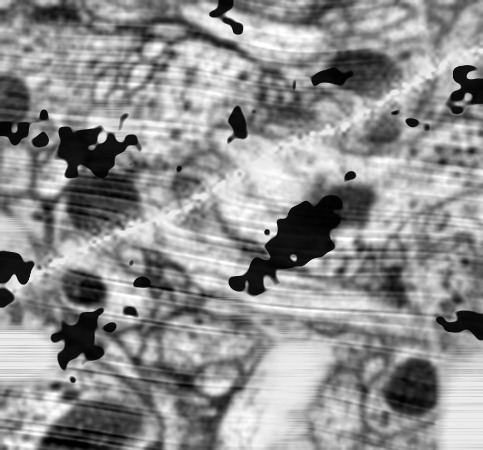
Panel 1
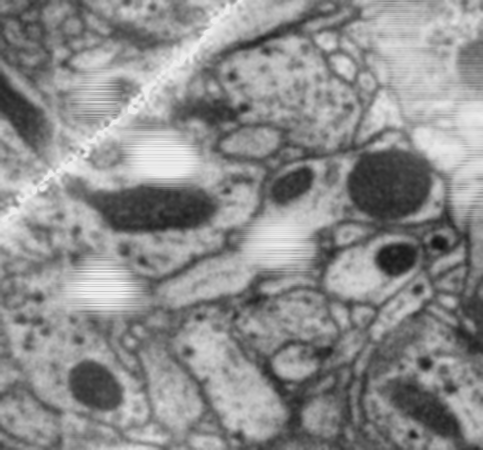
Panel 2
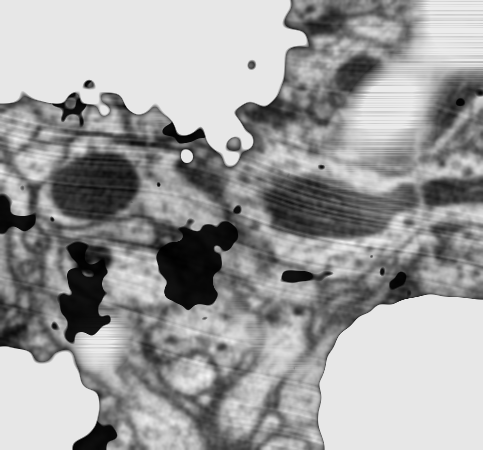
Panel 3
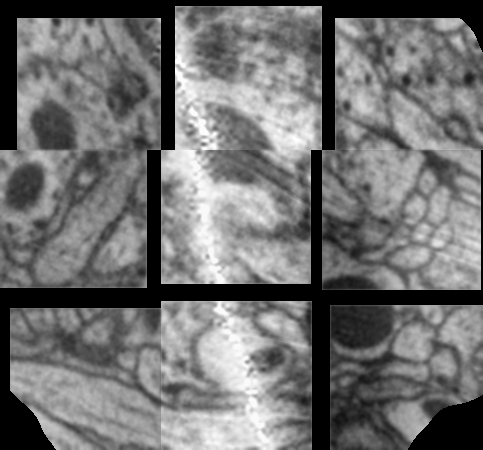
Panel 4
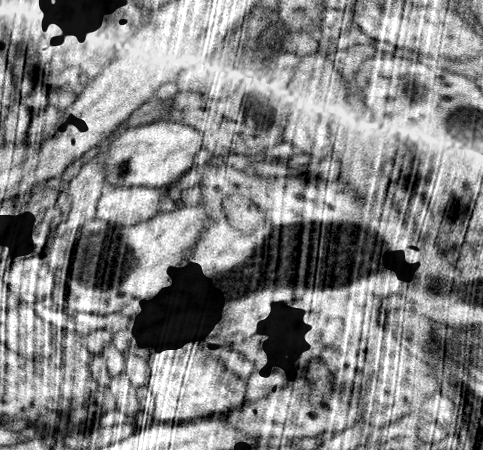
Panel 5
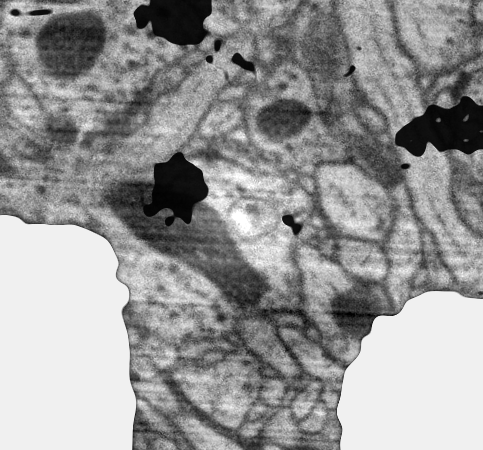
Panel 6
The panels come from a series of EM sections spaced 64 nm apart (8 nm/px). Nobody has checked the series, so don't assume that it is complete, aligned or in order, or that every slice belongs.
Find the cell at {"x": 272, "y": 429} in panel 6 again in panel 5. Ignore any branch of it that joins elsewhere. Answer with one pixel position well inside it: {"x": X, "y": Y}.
{"x": 123, "y": 394}

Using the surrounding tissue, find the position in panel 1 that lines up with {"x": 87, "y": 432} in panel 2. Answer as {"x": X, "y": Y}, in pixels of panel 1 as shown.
{"x": 431, "y": 433}

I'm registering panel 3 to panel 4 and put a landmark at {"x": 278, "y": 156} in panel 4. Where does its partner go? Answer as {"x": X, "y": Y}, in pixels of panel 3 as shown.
{"x": 258, "y": 158}

